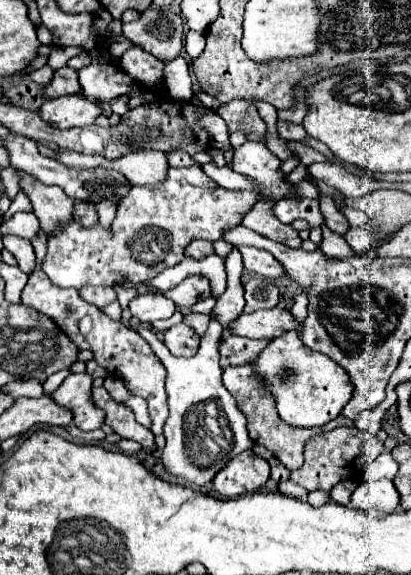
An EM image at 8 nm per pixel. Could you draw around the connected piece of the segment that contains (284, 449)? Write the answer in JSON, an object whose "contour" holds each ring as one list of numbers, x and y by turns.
{"contour":[[243,365,243,367,227,367,223,371,223,383,227,387,227,391,237,399,237,407,239,411,247,417,247,431,249,431,249,437,253,439,253,443,261,443,265,445,289,471,297,471,301,469,303,465,303,449,305,449,305,443,323,433,323,431,331,431,336,427,343,427,343,425,353,425,351,421,343,419,341,415,333,421,329,421,327,425,323,427,311,427,311,429,299,429,299,427,289,427,287,423,283,423,279,419,279,415,275,413,275,403,271,401,269,393,263,389,261,381,255,379,255,369,253,365]]}

